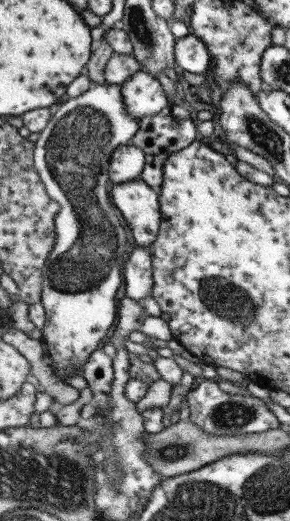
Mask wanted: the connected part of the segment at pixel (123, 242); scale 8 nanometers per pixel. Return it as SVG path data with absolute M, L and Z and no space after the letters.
M97 82L92 83L91 87L82 94L75 96L74 98L64 98L60 107L50 115L46 126L38 133L38 139L33 142L35 147L33 148L33 167L38 173L40 182L44 185L46 194L53 202L56 202L60 206L60 211L56 213L54 217L54 245L52 245L52 251L48 253L48 257L43 263L42 269L42 284L41 284L41 295L39 302L43 306L44 314L44 326L41 328L41 345L42 348L48 351L48 366L53 371L53 374L57 376L70 375L75 370L81 370L83 364L87 362L87 358L90 354L100 348L102 343L106 340L106 334L110 330L110 326L114 324L115 318L117 317L116 308L116 290L120 286L120 271L124 268L124 262L128 260L128 255L132 252L133 244L129 238L129 232L125 224L124 219L120 215L120 212L111 204L108 196L109 180L107 178L107 166L109 163L109 156L111 152L118 145L126 145L132 138L132 135L138 128L138 118L132 118L125 113L124 103L122 102L120 84L108 84L103 82L98 84Z

